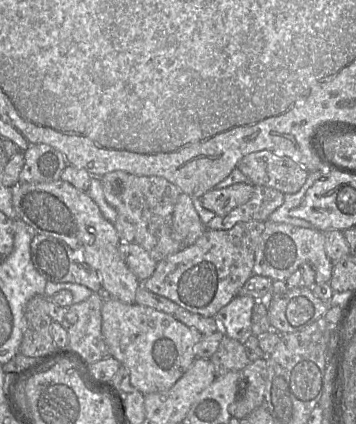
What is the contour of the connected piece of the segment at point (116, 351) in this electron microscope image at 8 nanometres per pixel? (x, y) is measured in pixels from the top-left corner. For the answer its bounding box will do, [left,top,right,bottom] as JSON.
[101,296,202,395]

